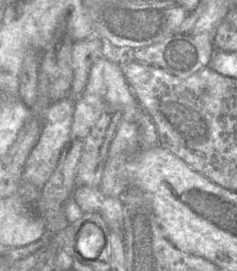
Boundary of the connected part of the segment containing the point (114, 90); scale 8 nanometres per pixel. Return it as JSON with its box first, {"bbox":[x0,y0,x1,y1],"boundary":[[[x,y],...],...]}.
{"bbox":[84,57,143,120],"boundary":[[[101,57],[89,71],[84,93],[102,98],[111,107],[119,107],[122,117],[137,120],[143,109],[136,100],[120,65]]]}

